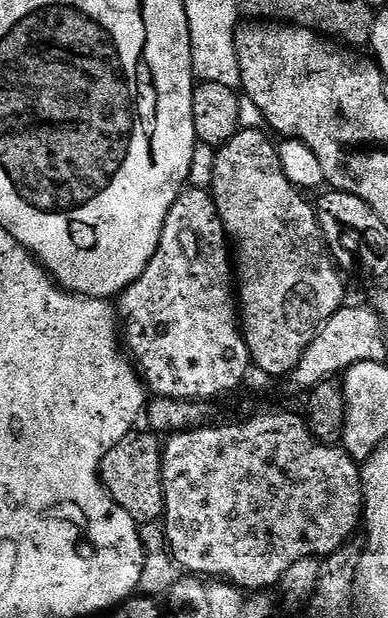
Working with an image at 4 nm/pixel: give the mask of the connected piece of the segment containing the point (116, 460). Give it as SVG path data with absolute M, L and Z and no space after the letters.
M132 431L128 437L121 439L121 443L117 443L117 447L113 447L113 451L109 451L109 455L105 455L103 465L99 468L99 476L103 478L103 485L111 498L121 507L125 507L125 511L129 511L129 515L133 515L136 521L158 522L164 516L166 506L163 493L163 449L160 438L154 432L139 432Z

